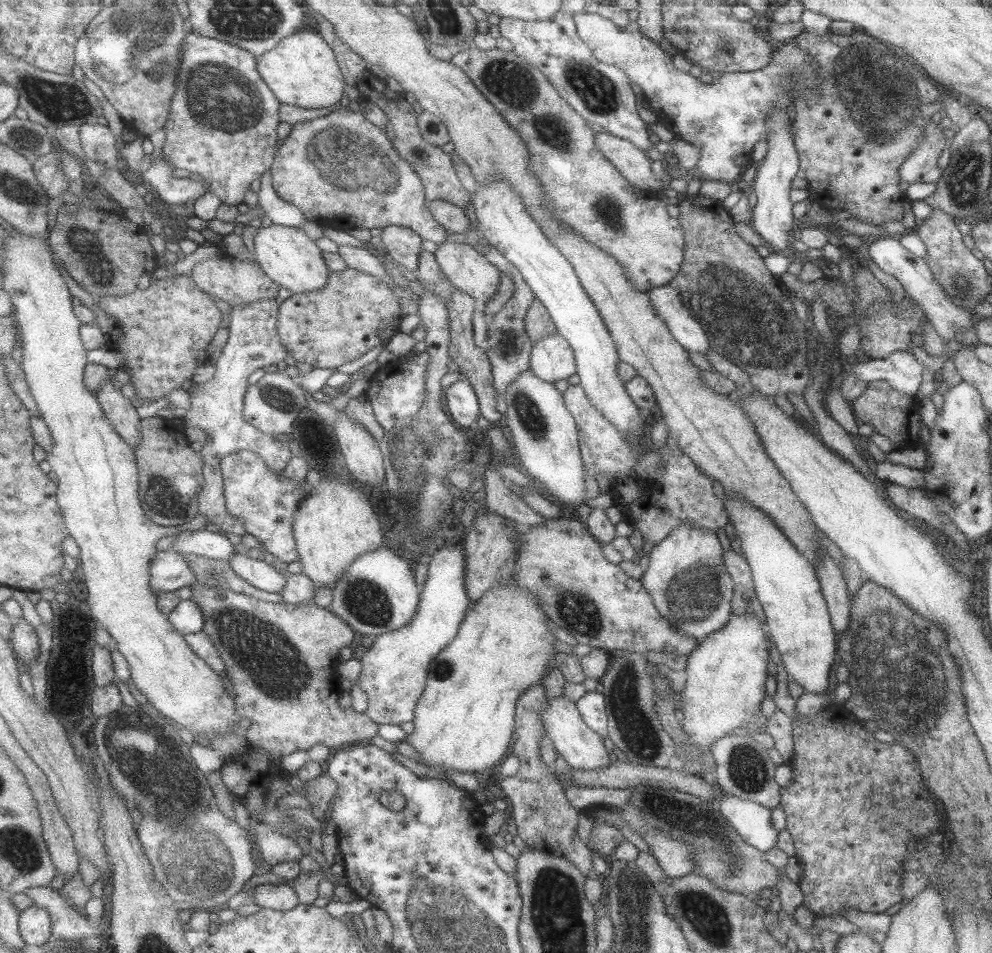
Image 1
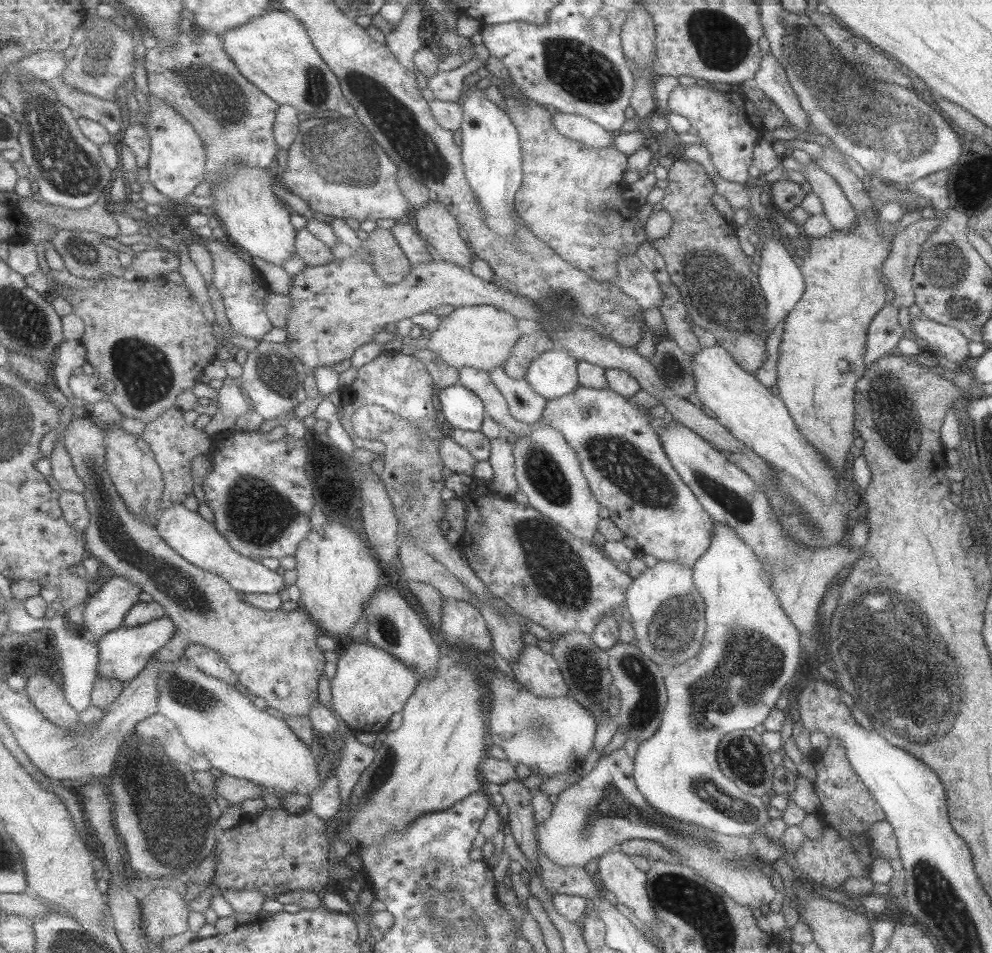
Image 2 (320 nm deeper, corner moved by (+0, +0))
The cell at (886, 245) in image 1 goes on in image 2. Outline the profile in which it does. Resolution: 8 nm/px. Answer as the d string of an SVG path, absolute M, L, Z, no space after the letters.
M793 150L791 157L801 165L803 177L811 185L811 193L817 195L823 214L833 229L850 229L856 221L857 212L849 205L837 182L820 169L820 166L803 150Z

